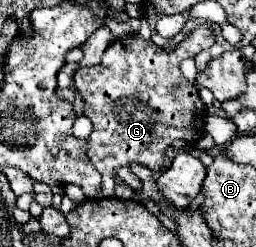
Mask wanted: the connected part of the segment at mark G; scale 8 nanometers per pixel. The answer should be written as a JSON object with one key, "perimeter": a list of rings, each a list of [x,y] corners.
{"perimeter":[[[198,27],[168,53],[158,49],[152,41],[146,41],[140,33],[130,33],[114,39],[98,65],[80,67],[74,73],[76,89],[84,99],[84,115],[94,123],[88,137],[88,157],[102,173],[104,197],[114,195],[118,169],[130,169],[138,163],[152,173],[160,173],[164,169],[166,149],[176,139],[196,143],[202,137],[206,105],[198,95],[198,87],[182,75],[180,63],[194,57],[198,51],[208,49],[212,43],[212,31]]]}

